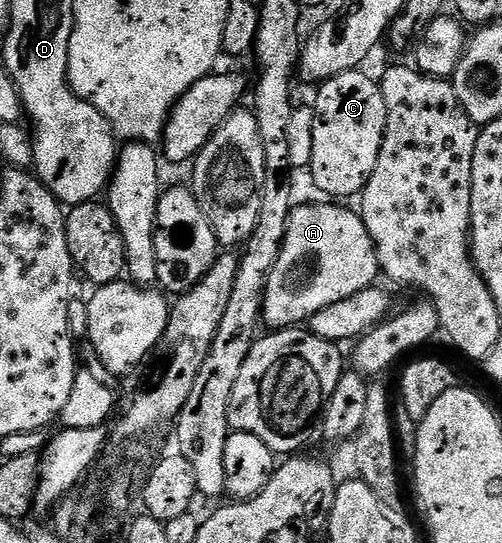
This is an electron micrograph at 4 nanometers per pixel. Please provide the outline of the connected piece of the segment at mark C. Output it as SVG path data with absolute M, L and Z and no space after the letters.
M354 70L344 72L335 78L324 81L320 85L321 88L317 92L317 101L311 104L313 113L315 114L315 154L311 154L311 162L309 163L308 171L313 172L313 180L317 183L317 188L321 192L326 192L326 197L341 198L337 196L353 196L356 197L367 186L367 182L371 178L371 174L375 170L375 162L379 162L379 150L383 146L383 138L385 137L385 127L387 126L387 102L383 102L383 94L381 93L381 85L376 79L373 80L365 73L365 70Z

